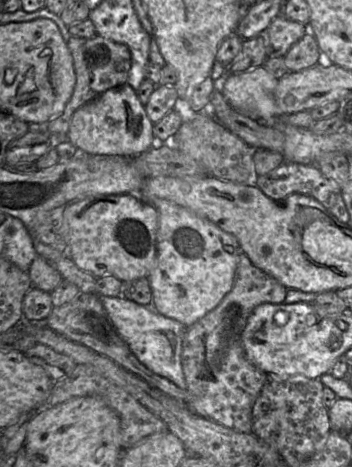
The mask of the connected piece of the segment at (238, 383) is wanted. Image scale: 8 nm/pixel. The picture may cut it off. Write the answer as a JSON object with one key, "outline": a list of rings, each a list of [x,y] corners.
{"outline":[[[243,252],[240,254],[234,285],[223,300],[209,313],[184,333],[181,364],[186,389],[191,394],[191,402],[185,405],[192,413],[210,419],[239,433],[252,433],[252,409],[269,376],[258,369],[246,357],[242,334],[254,309],[264,303],[283,304],[287,288],[262,269],[256,267]]]}

